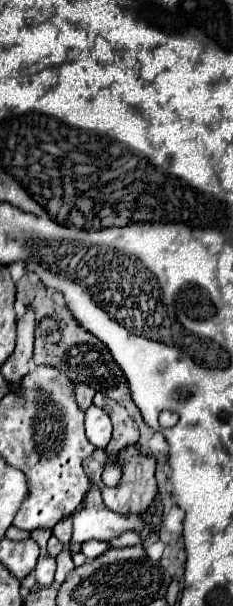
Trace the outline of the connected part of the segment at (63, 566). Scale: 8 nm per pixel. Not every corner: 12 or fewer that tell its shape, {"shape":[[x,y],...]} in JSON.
{"shape":[[68,544],[56,556],[54,585],[59,588],[75,565]]}

